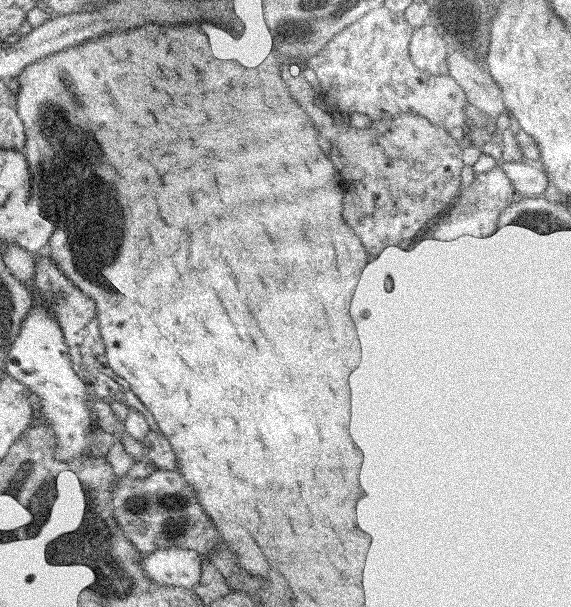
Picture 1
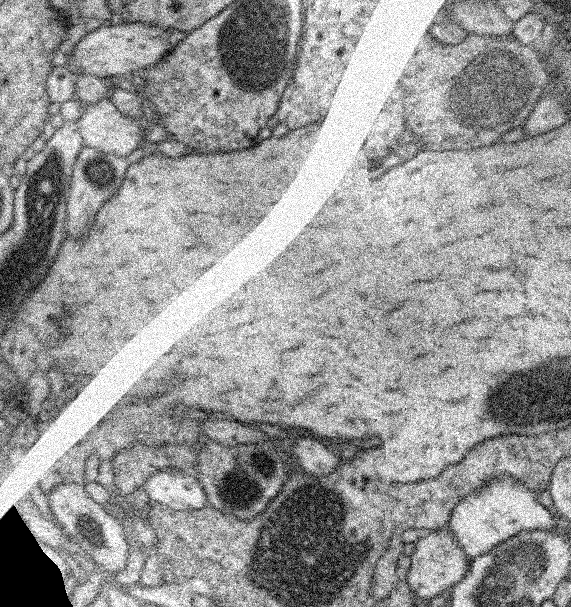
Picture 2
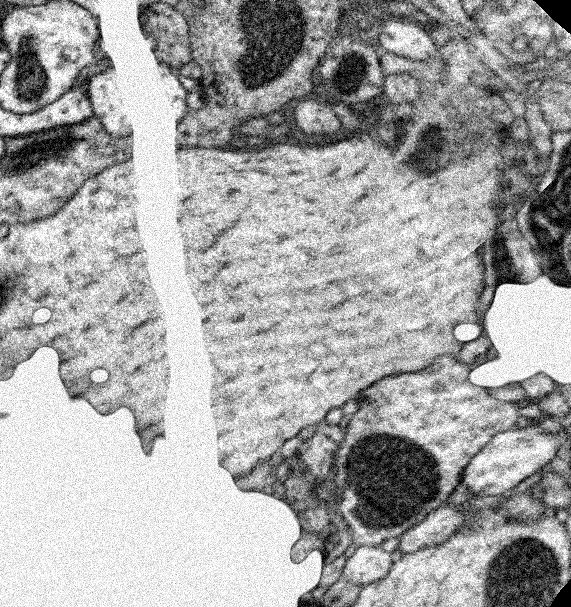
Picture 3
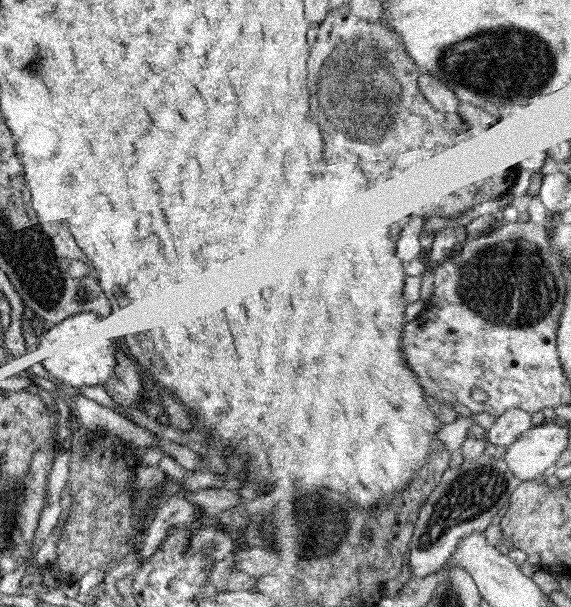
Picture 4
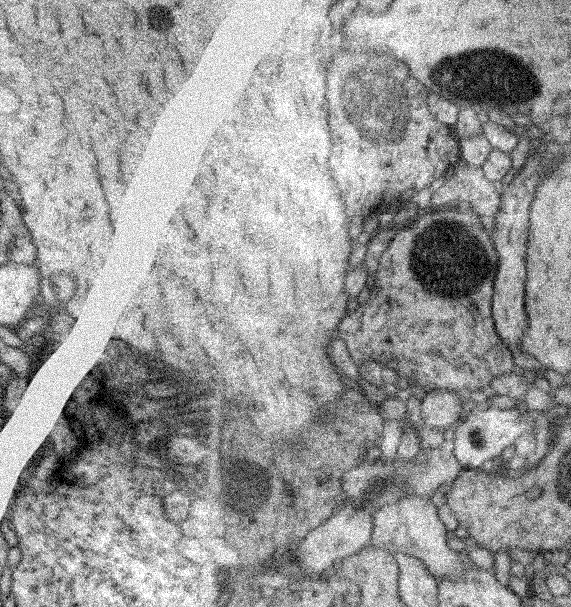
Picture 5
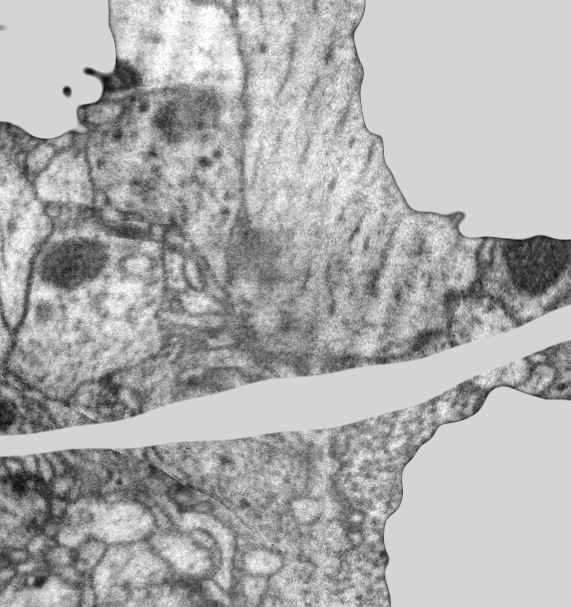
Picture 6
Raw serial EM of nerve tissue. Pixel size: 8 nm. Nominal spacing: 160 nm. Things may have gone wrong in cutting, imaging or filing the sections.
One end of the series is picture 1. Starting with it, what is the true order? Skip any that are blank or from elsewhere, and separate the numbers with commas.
1, 2, 3, 4, 5, 6

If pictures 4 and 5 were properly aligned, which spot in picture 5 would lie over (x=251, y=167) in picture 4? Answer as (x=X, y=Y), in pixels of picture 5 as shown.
(x=258, y=168)

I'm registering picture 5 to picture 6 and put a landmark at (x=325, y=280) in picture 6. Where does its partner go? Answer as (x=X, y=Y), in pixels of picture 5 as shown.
(x=228, y=276)

